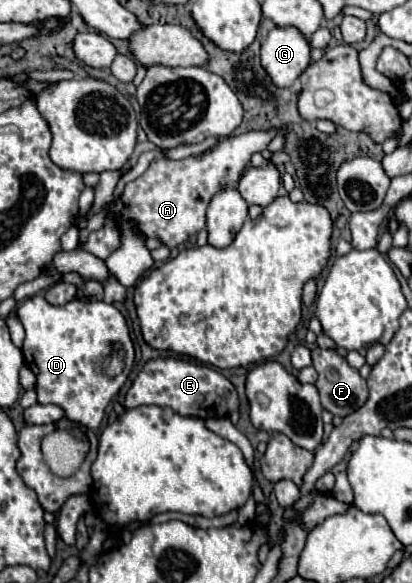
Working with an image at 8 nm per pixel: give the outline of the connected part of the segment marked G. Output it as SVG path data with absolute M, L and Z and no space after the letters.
M275 26L261 44L261 64L275 86L289 88L309 66L309 42L295 28Z

